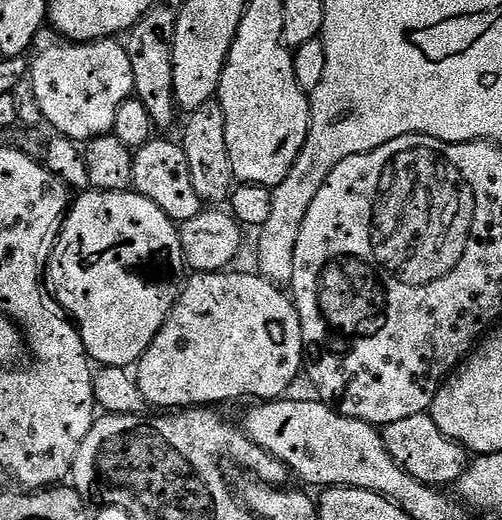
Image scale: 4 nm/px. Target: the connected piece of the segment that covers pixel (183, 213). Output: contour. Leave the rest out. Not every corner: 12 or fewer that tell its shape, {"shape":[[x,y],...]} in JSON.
{"shape":[[152,138],[134,149],[134,191],[170,220],[197,218],[182,143]]}

